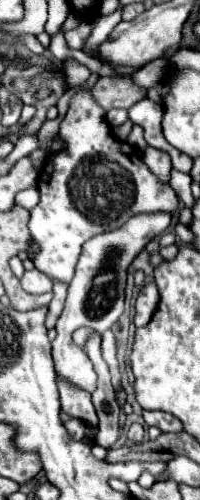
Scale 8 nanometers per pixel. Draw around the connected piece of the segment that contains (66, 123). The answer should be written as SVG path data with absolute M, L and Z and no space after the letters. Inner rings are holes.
M65 59L63 65L67 67L67 85L73 89L69 111L59 129L65 147L49 155L43 165L39 179L41 201L31 211L29 231L41 245L35 267L51 279L71 283L81 247L87 239L97 233L113 231L139 213L173 213L179 199L169 185L159 183L159 179L147 171L147 165L129 143L111 133L103 107L93 103L91 89L79 89L91 71L75 59Z

